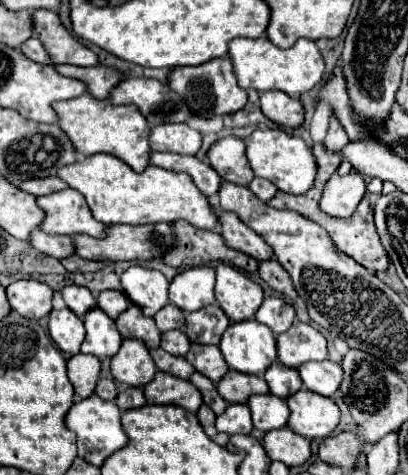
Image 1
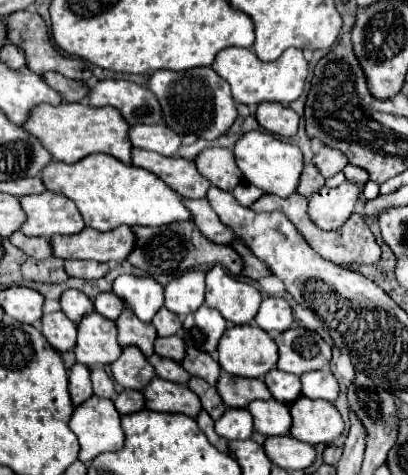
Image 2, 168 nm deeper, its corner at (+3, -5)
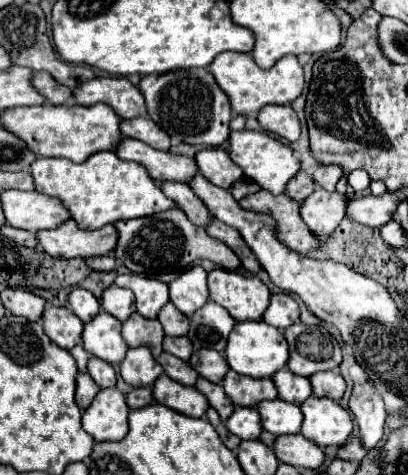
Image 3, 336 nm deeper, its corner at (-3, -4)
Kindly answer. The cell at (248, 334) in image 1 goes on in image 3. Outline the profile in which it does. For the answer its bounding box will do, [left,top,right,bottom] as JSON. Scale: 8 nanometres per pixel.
[224,320,288,379]

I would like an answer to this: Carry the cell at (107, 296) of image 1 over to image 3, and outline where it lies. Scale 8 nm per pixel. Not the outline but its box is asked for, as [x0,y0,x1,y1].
[100,284,136,322]

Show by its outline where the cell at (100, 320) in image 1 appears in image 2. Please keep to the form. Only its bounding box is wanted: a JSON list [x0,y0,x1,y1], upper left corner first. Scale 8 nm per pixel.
[74,313,122,365]

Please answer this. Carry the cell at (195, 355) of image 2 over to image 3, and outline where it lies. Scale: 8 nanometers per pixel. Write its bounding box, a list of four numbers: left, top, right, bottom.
[190,350,230,384]

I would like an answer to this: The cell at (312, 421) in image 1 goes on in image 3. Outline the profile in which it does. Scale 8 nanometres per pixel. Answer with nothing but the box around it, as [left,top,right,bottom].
[300,396,352,446]

